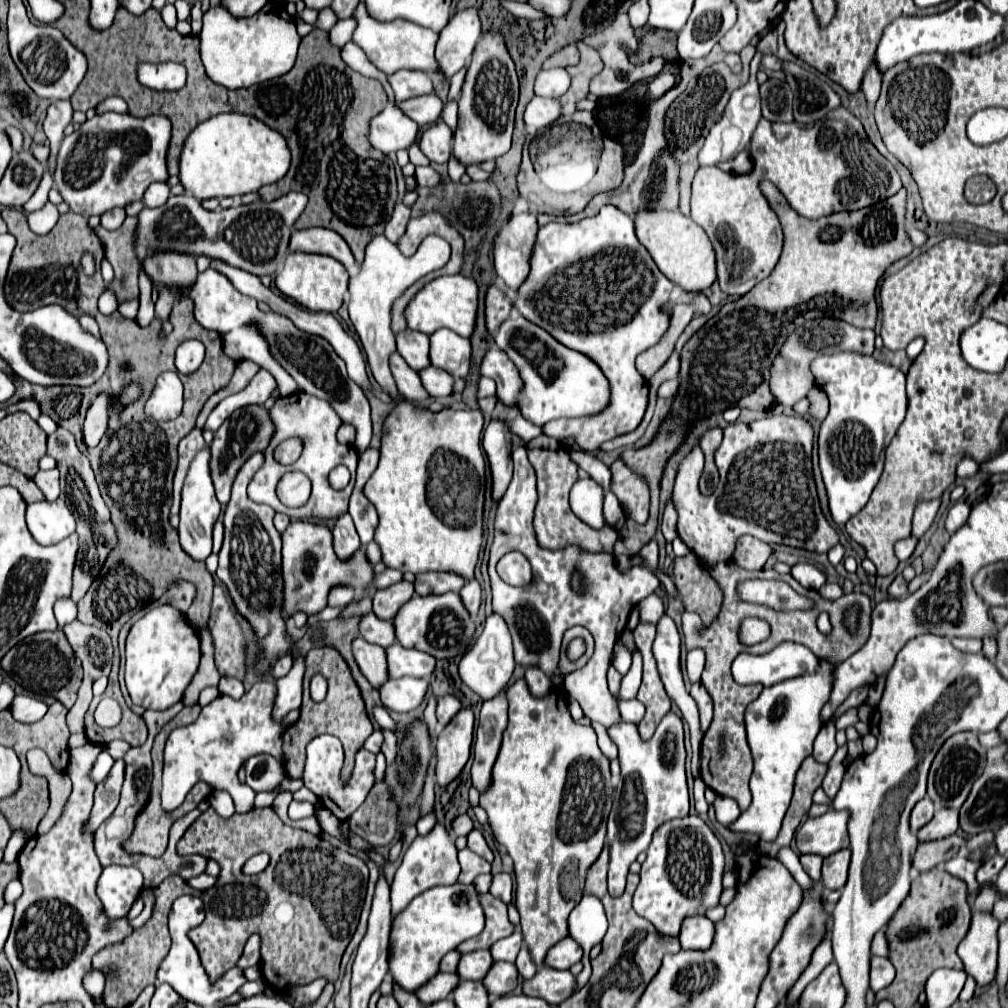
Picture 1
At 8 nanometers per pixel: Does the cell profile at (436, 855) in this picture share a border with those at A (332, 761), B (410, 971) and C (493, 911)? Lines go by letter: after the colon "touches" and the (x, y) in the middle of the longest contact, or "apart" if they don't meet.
A: apart
B: touches (422, 892)
C: apart

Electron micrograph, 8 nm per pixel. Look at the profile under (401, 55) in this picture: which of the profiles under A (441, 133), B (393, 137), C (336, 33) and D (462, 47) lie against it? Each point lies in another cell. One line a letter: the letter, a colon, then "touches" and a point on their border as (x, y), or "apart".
A: apart
B: apart
C: touches (356, 27)
D: touches (436, 58)

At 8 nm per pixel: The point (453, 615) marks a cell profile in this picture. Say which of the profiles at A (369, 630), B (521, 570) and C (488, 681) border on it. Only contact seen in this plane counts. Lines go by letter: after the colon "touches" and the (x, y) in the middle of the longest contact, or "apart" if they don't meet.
A: touches (394, 631)
B: apart
C: touches (469, 648)

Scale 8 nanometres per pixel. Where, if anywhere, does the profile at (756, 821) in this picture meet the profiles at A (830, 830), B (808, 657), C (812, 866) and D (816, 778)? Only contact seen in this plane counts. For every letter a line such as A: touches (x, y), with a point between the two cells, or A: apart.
A: apart
B: touches (796, 676)
C: apart
D: touches (790, 800)

